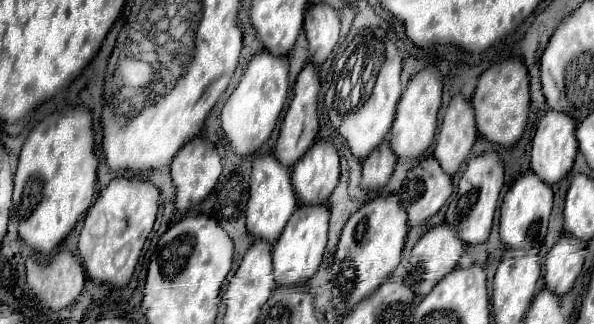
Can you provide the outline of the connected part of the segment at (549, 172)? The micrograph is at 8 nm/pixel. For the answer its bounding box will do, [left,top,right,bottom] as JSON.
[530,111,578,185]

